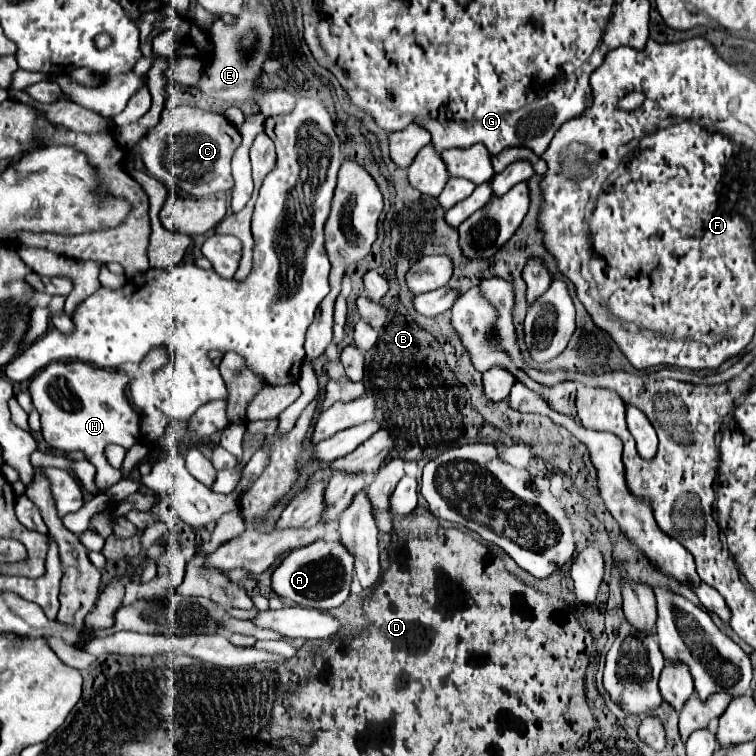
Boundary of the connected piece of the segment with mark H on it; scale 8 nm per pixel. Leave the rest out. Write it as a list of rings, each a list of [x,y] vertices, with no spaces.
[[[52,362],[30,384],[32,404],[40,414],[44,440],[60,454],[84,452],[96,466],[99,494],[122,478],[122,472],[106,462],[104,448],[108,444],[132,448],[140,440],[140,416],[126,396],[132,380],[128,372],[104,370],[86,362]]]

